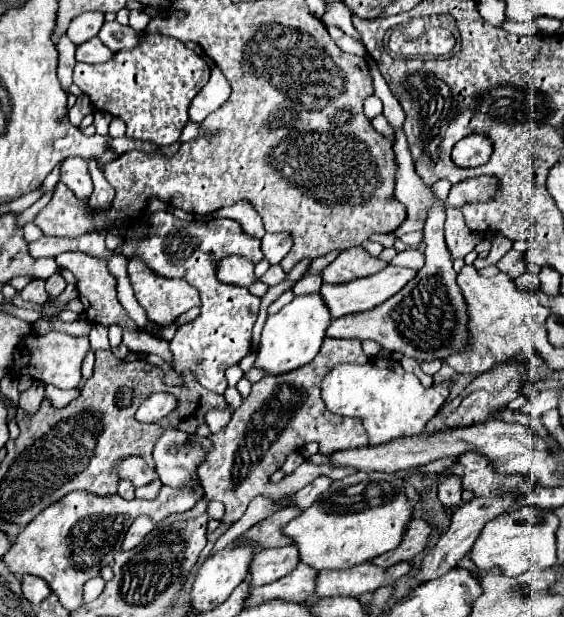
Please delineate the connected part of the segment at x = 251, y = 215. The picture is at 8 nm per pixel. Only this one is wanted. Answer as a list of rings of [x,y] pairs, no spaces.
[[[239,203],[239,205],[233,205],[233,207],[223,207],[217,213],[213,213],[213,217],[227,217],[227,219],[237,221],[241,225],[241,229],[247,235],[255,237],[255,239],[261,239],[265,235],[261,217],[259,217],[259,213],[255,213],[253,207],[249,207],[249,203]]]

